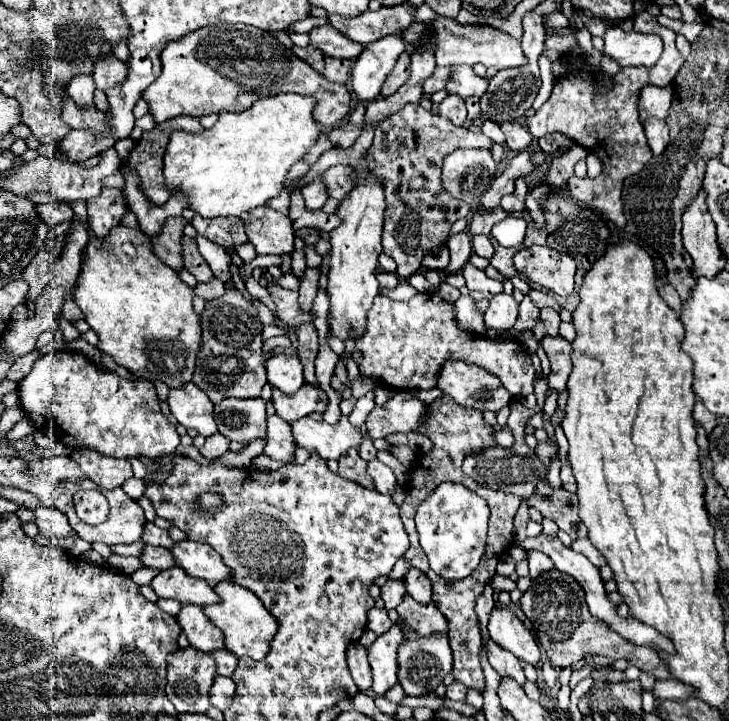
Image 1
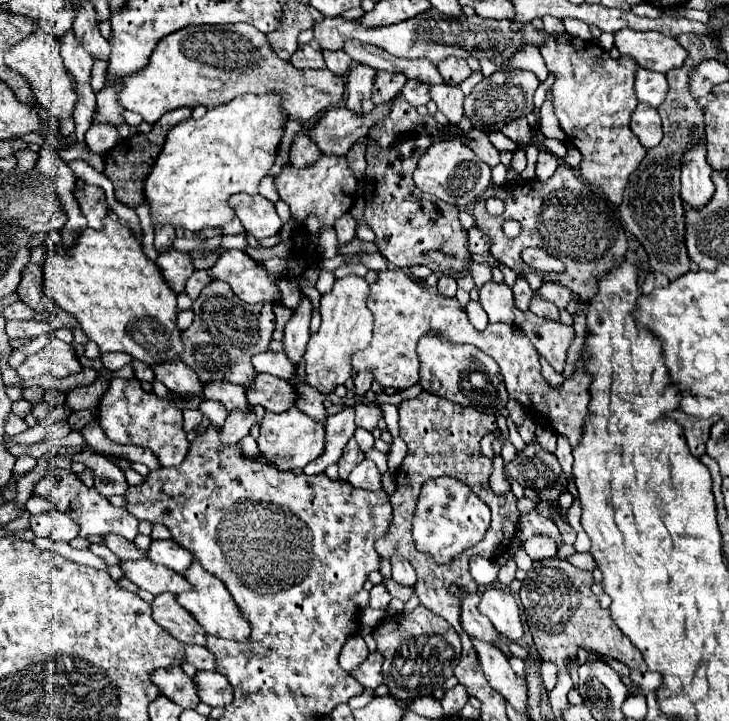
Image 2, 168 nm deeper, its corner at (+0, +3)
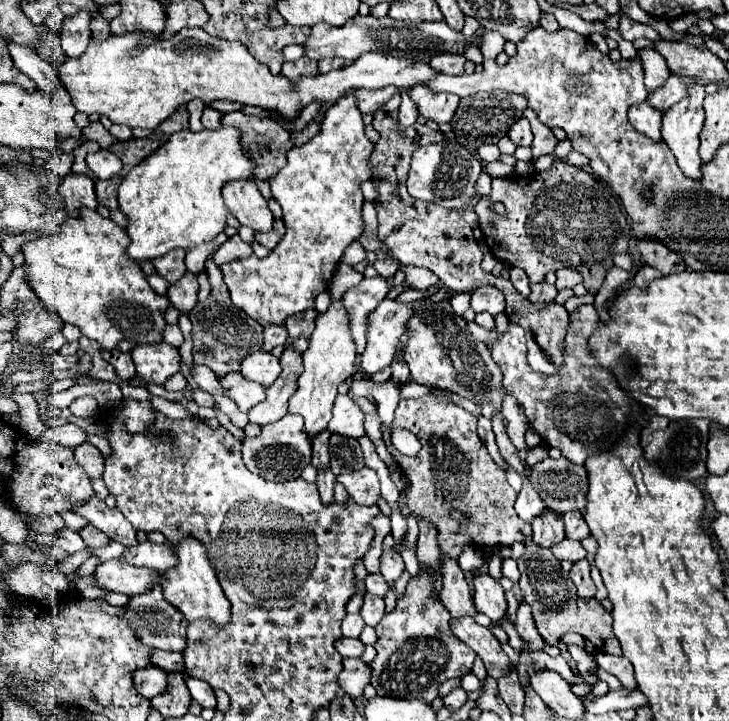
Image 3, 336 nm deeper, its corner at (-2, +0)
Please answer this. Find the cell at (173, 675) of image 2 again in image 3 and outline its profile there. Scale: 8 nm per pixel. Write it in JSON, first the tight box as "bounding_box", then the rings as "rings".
{"bounding_box":[135,666,169,698],"rings":[[[151,666],[149,670],[139,670],[135,674],[135,686],[137,686],[137,692],[141,692],[141,696],[145,698],[163,694],[169,686],[169,672],[157,666]]]}

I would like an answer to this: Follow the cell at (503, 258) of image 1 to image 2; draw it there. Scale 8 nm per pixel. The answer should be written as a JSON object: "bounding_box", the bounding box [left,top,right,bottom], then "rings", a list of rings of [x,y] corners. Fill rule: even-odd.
{"bounding_box":[473,161,627,301],"rings":[[[561,161],[549,181],[521,179],[515,183],[507,183],[503,189],[497,189],[495,195],[499,195],[499,191],[503,191],[505,199],[513,201],[505,203],[507,211],[501,217],[487,215],[483,203],[475,205],[473,215],[477,227],[491,239],[491,255],[499,263],[511,267],[515,273],[529,271],[527,263],[523,263],[521,259],[521,251],[527,247],[541,247],[547,253],[561,259],[567,267],[563,275],[553,279],[559,279],[559,283],[569,285],[571,291],[579,295],[579,301],[585,301],[593,299],[599,291],[597,283],[611,269],[619,267],[625,261],[627,237],[615,209],[601,195],[597,197],[597,193],[593,193],[593,189],[585,185],[579,173],[567,163]],[[507,219],[521,223],[521,233],[517,235],[517,239],[509,239],[503,233],[503,221]]]}

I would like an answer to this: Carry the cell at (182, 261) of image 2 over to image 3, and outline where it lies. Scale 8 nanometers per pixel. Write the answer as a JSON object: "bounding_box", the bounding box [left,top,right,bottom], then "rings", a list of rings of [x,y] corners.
{"bounding_box":[167,272,197,312],"rings":[[[185,272],[185,276],[181,280],[177,280],[175,284],[169,284],[167,288],[167,298],[171,300],[171,304],[181,310],[181,312],[189,312],[195,304],[197,304],[197,278],[189,272]]]}

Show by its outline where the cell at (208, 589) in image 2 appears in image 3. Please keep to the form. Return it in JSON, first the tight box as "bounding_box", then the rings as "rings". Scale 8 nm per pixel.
{"bounding_box":[161,538,231,630],"rings":[[[185,538],[181,540],[181,546],[175,548],[175,554],[179,558],[179,564],[173,570],[165,572],[165,580],[161,584],[165,600],[171,602],[177,610],[181,610],[189,622],[205,618],[211,622],[213,628],[221,630],[225,624],[229,624],[231,602],[227,600],[227,596],[223,594],[217,582],[215,570],[211,568],[211,562],[207,558],[207,550],[195,538]]]}

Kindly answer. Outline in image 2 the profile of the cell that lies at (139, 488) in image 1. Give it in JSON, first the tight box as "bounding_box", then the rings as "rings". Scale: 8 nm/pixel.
{"bounding_box":[71,451,129,497],"rings":[[[81,451],[71,459],[83,463],[87,469],[93,471],[95,489],[101,495],[105,495],[105,497],[109,497],[109,495],[125,495],[129,485],[127,485],[127,479],[125,479],[123,471],[119,469],[119,465],[115,465],[107,457],[95,455],[91,451]]]}

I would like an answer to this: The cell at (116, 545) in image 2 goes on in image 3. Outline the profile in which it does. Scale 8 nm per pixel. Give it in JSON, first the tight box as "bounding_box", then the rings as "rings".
{"bounding_box":[79,526,109,548],"rings":[[[85,526],[79,530],[83,542],[87,544],[87,548],[103,548],[109,544],[109,538],[101,532],[101,530],[93,530],[91,526]]]}

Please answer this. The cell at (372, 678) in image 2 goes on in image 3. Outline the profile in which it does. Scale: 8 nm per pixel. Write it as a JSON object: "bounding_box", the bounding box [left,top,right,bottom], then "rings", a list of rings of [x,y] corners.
{"bounding_box":[339,658,371,698],"rings":[[[345,658],[343,660],[343,672],[339,674],[341,688],[353,696],[361,698],[365,686],[371,682],[371,668],[361,658]]]}

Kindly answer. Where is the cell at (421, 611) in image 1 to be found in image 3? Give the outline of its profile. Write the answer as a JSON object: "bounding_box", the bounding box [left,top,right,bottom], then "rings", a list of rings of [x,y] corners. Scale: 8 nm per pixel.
{"bounding_box":[365,574,389,598],"rings":[[[369,574],[365,580],[365,588],[369,594],[381,596],[381,598],[389,592],[389,584],[385,582],[385,578],[381,578],[381,574]]]}

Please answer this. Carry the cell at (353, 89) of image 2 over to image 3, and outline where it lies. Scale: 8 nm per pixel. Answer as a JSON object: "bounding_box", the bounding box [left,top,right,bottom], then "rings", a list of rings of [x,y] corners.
{"bounding_box":[221,94,373,326],"rings":[[[347,94],[339,98],[333,106],[327,108],[325,118],[321,122],[321,132],[311,138],[303,146],[295,146],[287,154],[287,166],[281,168],[271,180],[273,198],[283,208],[283,222],[287,224],[287,232],[277,248],[267,258],[257,258],[255,254],[249,258],[233,260],[221,266],[223,280],[229,288],[229,296],[237,308],[247,312],[253,320],[263,326],[269,324],[285,324],[285,318],[291,314],[305,312],[313,306],[315,296],[325,292],[329,280],[343,256],[343,250],[359,238],[361,234],[361,206],[363,194],[359,190],[361,182],[371,178],[369,170],[369,154],[373,152],[373,144],[363,134],[363,120],[357,108],[355,94]]]}

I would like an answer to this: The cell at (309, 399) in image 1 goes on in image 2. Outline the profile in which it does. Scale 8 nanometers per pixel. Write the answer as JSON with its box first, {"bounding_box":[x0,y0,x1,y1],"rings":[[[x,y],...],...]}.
{"bounding_box":[247,373,295,413],"rings":[[[257,373],[255,379],[247,385],[247,401],[251,405],[265,407],[265,411],[283,413],[293,407],[295,399],[295,387],[289,381],[271,377],[267,373]]]}

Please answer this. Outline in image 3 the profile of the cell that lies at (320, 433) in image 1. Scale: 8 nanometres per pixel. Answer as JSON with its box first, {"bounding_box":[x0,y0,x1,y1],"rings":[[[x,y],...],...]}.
{"bounding_box":[243,414,311,482],"rings":[[[285,414],[281,420],[263,426],[261,434],[255,438],[245,438],[243,442],[243,462],[245,466],[259,474],[265,480],[273,480],[273,482],[285,482],[285,480],[293,480],[299,478],[301,470],[305,466],[311,464],[311,442],[309,442],[309,434],[303,426],[303,418],[299,418],[297,414]]]}

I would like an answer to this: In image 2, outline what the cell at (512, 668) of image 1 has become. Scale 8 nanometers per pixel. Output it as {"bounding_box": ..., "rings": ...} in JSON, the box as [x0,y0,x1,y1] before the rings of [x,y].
{"bounding_box":[453,587,499,645],"rings":[[[453,587],[453,593],[459,593],[461,595],[461,623],[463,623],[463,631],[471,637],[477,637],[477,639],[483,639],[483,641],[489,641],[489,643],[495,643],[499,645],[499,633],[497,629],[491,625],[491,621],[481,615],[477,611],[477,603],[479,603],[479,595],[467,595],[463,591],[459,591],[459,587]]]}

